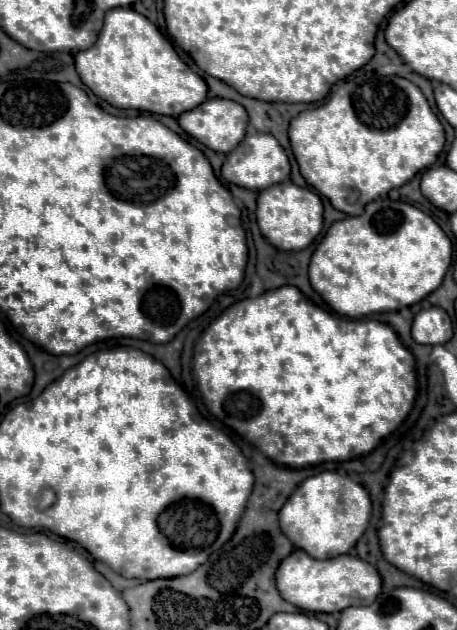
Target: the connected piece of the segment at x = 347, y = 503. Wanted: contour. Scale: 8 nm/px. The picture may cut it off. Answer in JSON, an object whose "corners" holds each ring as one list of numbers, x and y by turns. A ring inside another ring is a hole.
{"corners":[[320,472,306,478,280,508,280,528,294,546,312,558,336,558,348,554,364,534,370,520,370,496,362,484,340,472]]}

